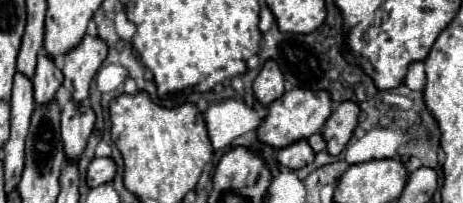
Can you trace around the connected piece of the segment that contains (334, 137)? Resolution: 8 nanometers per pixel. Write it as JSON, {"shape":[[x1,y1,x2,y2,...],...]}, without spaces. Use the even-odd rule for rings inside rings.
{"shape":[[351,100,341,102,333,110,333,114,329,116,329,120,325,122,325,128,323,128,323,136,327,140,327,152,331,156,337,156,343,152,343,148,347,146,347,142,353,136,359,114,361,112,357,112,357,104,353,104]]}

